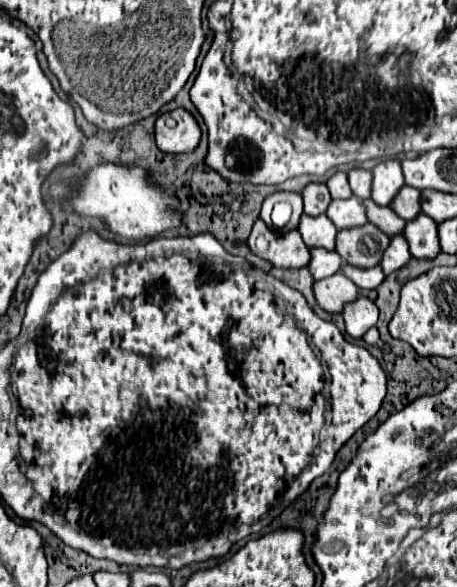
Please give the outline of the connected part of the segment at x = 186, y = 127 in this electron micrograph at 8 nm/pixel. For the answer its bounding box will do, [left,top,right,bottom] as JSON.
[156,109,200,153]

